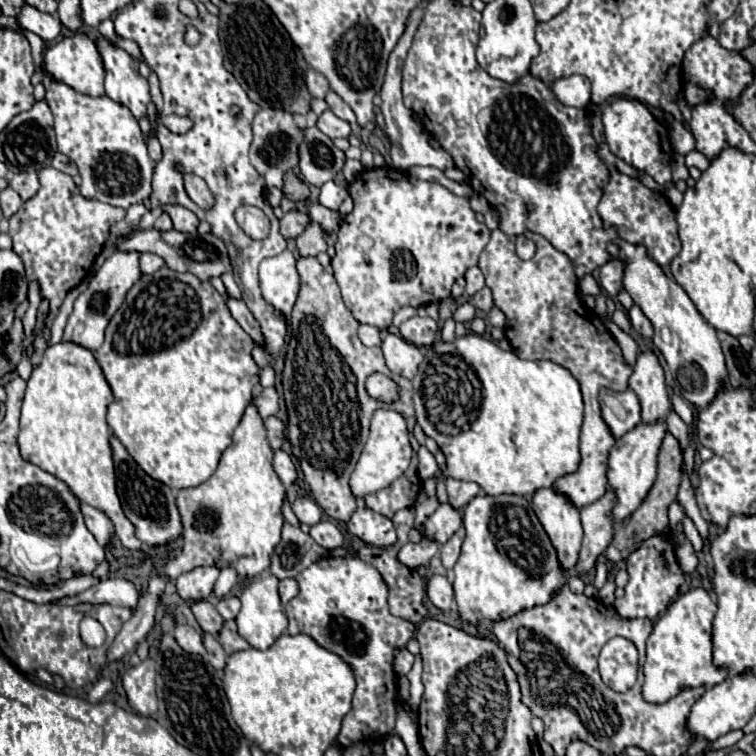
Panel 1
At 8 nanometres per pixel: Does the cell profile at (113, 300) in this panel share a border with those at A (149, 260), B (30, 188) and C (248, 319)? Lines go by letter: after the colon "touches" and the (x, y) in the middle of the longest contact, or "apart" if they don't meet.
A: touches (139, 264)
B: apart
C: apart

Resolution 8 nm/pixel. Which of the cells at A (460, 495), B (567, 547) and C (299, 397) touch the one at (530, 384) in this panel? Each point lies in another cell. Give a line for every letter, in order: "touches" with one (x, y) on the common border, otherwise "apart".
A: touches (466, 480)
B: touches (540, 489)
C: touches (413, 401)

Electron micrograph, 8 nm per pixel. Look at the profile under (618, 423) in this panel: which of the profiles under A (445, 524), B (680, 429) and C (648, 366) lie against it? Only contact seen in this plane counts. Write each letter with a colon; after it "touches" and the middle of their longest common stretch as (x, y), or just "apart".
A: apart
B: apart
C: touches (638, 401)

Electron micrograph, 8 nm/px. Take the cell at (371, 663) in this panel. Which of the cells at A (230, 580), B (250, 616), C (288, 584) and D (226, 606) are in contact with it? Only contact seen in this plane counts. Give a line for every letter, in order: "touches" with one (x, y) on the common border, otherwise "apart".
A: apart
B: touches (286, 617)
C: touches (296, 594)
D: apart

